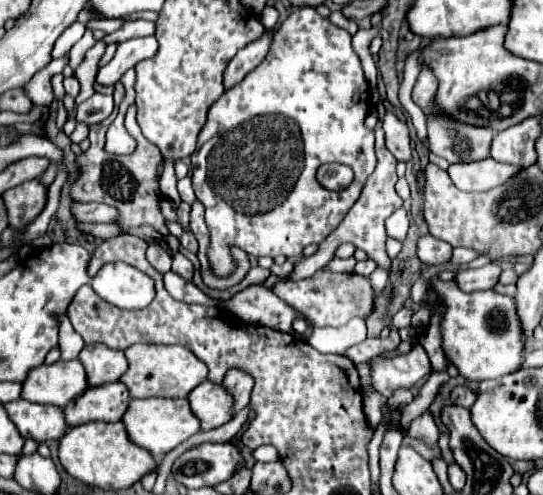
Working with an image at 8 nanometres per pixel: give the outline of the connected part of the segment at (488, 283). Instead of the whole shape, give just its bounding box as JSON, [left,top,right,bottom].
[455,262,501,292]

